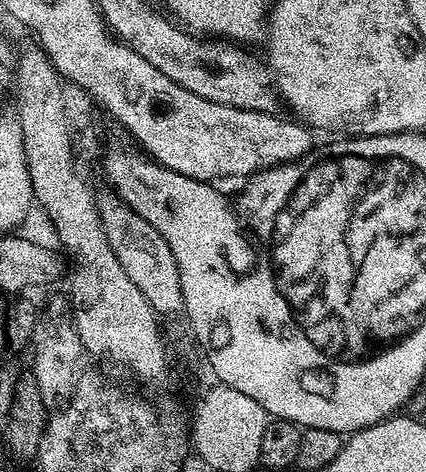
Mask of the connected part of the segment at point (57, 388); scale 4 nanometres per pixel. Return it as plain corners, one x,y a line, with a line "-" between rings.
61,296
53,297
38,311
37,322
34,328
31,343
35,350
33,369
31,374
35,378
38,388
46,405
59,406
66,403
77,389
78,382
82,378
81,368
85,351
82,340
78,336
77,327
70,316
68,301

